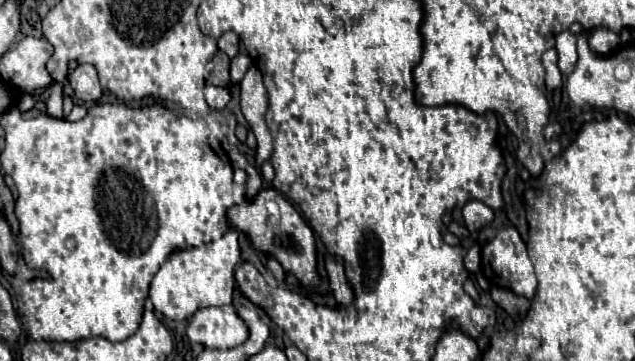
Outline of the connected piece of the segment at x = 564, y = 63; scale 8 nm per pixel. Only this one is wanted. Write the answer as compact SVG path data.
M563 31L557 35L557 65L563 75L569 75L575 69L577 63L577 51L575 51L575 35L571 31Z

